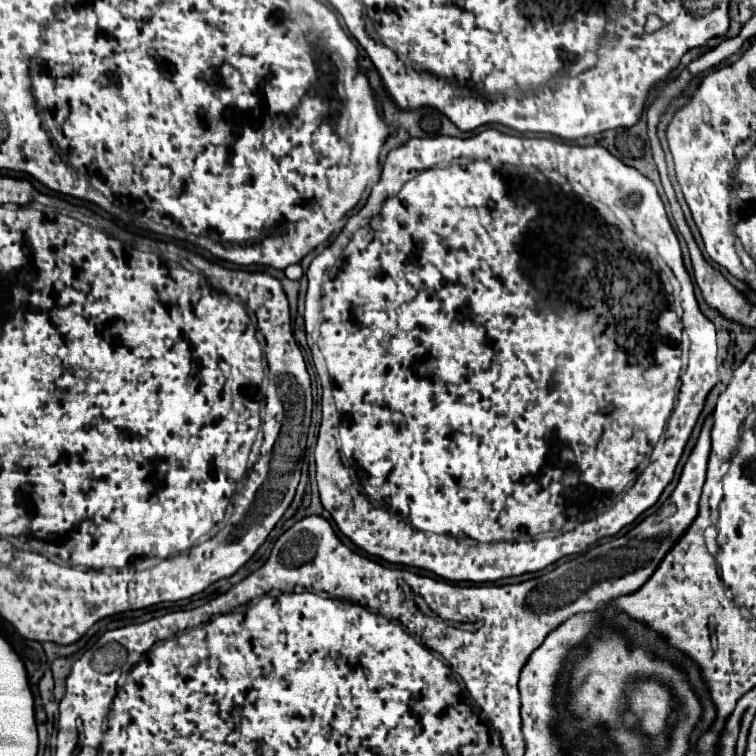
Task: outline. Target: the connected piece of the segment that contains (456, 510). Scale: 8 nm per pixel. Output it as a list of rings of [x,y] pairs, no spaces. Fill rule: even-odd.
[[[487,129],[487,131],[481,131],[481,133],[477,133],[477,135],[473,135],[473,137],[469,137],[469,139],[459,139],[459,137],[447,137],[447,135],[435,135],[435,137],[423,137],[423,139],[421,139],[421,137],[413,137],[413,139],[409,139],[409,141],[407,141],[407,143],[405,143],[405,145],[401,145],[401,147],[397,147],[397,149],[391,149],[391,151],[389,151],[389,155],[387,155],[387,159],[385,159],[385,165],[383,165],[383,173],[381,173],[381,181],[379,181],[379,183],[377,183],[377,185],[375,185],[375,187],[373,187],[373,191],[371,191],[371,197],[369,197],[369,199],[367,199],[367,203],[365,203],[365,207],[363,207],[363,209],[361,209],[361,211],[359,211],[359,213],[357,213],[357,215],[353,215],[353,217],[349,217],[349,219],[347,219],[347,225],[345,225],[345,229],[343,229],[343,231],[341,231],[341,233],[339,233],[339,235],[337,235],[337,239],[335,239],[335,241],[333,241],[333,243],[331,243],[331,245],[329,245],[329,247],[325,247],[325,249],[323,249],[323,251],[321,251],[321,253],[319,253],[319,255],[317,255],[317,257],[315,257],[315,259],[313,259],[313,261],[311,261],[311,265],[309,265],[309,269],[307,269],[307,277],[309,277],[309,287],[307,287],[307,301],[305,301],[305,331],[307,331],[307,343],[309,343],[309,349],[311,349],[311,353],[313,353],[313,361],[315,361],[315,369],[317,369],[317,375],[319,375],[319,379],[321,379],[321,385],[323,385],[323,397],[321,397],[321,411],[323,411],[323,421],[321,421],[321,427],[319,427],[319,439],[317,439],[317,447],[315,447],[315,463],[317,463],[317,485],[319,485],[319,493],[321,493],[321,503],[323,503],[323,507],[325,507],[325,509],[327,509],[327,511],[329,511],[329,513],[331,513],[331,517],[333,517],[333,519],[335,519],[335,523],[337,523],[337,527],[339,527],[339,529],[341,529],[341,531],[343,531],[343,535],[347,535],[347,537],[349,537],[349,539],[351,539],[351,541],[353,541],[353,543],[355,543],[355,545],[357,545],[357,547],[361,547],[361,549],[363,549],[363,551],[367,551],[367,553],[369,553],[369,555],[375,555],[375,557],[381,557],[381,559],[385,559],[385,561],[389,561],[389,563],[401,563],[401,565],[409,565],[409,567],[417,567],[417,569],[425,569],[425,571],[431,571],[431,573],[435,573],[435,575],[439,575],[439,577],[443,577],[443,579],[449,579],[449,581],[475,581],[475,583],[483,583],[483,581],[489,581],[489,579],[491,579],[491,581],[497,581],[497,579],[503,579],[503,577],[513,577],[513,575],[523,575],[523,573],[531,573],[531,571],[539,571],[539,569],[543,569],[543,567],[547,567],[547,565],[549,565],[549,563],[553,563],[553,561],[557,561],[557,559],[561,559],[561,557],[567,557],[567,555],[573,555],[573,553],[581,553],[581,551],[585,551],[585,549],[587,549],[587,547],[589,547],[589,545],[593,545],[593,543],[597,543],[597,541],[599,541],[599,539],[603,539],[603,537],[611,537],[611,535],[615,535],[615,533],[619,533],[619,531],[621,531],[621,529],[623,529],[623,527],[625,527],[625,525],[629,525],[629,523],[633,523],[633,521],[635,521],[635,519],[637,519],[637,517],[639,517],[639,515],[641,515],[641,513],[643,513],[643,511],[647,511],[647,509],[649,509],[649,507],[653,507],[653,505],[655,505],[655,503],[657,503],[657,499],[659,499],[659,495],[661,495],[661,493],[663,493],[663,489],[665,489],[665,487],[667,487],[667,483],[669,483],[669,481],[671,481],[671,479],[673,479],[673,473],[675,473],[675,467],[677,467],[677,461],[679,461],[679,457],[681,457],[681,451],[683,451],[683,449],[685,449],[685,443],[687,443],[687,439],[689,439],[689,435],[691,435],[691,431],[693,431],[693,427],[695,427],[695,423],[697,423],[697,417],[699,417],[699,413],[701,413],[701,409],[703,409],[703,401],[705,401],[705,397],[703,397],[703,395],[707,395],[707,393],[709,393],[709,391],[711,391],[711,389],[713,389],[713,387],[715,387],[715,383],[717,383],[717,341],[715,341],[715,325],[713,325],[713,323],[711,323],[711,321],[709,321],[709,319],[707,319],[707,317],[705,317],[705,315],[703,315],[703,311],[701,311],[701,307],[699,307],[699,303],[697,303],[697,297],[695,297],[695,291],[693,291],[693,281],[691,281],[691,277],[689,277],[689,273],[687,273],[687,269],[685,269],[685,265],[683,265],[683,257],[682,257],[682,256],[681,256],[681,255],[682,255],[682,251],[681,251],[681,245],[680,245],[680,243],[679,243],[679,239],[677,239],[677,235],[675,235],[675,231],[673,231],[673,227],[671,227],[671,223],[669,223],[669,217],[667,217],[667,213],[665,213],[665,207],[663,207],[663,201],[661,201],[661,197],[659,197],[659,193],[657,193],[657,189],[655,189],[655,185],[653,185],[653,183],[651,183],[651,179],[647,179],[647,177],[643,177],[643,175],[641,175],[641,173],[639,173],[639,171],[635,171],[635,169],[633,169],[633,167],[627,167],[627,165],[625,165],[625,163],[621,163],[621,161],[619,161],[619,159],[617,159],[617,157],[615,157],[615,155],[611,155],[611,153],[609,153],[609,151],[607,151],[607,149],[603,149],[603,147],[601,147],[601,145],[593,145],[593,147],[577,147],[577,145],[567,145],[567,143],[561,143],[561,141],[555,141],[555,139],[547,139],[547,138],[545,138],[545,137],[541,137],[541,138],[539,138],[539,137],[513,137],[513,135],[505,135],[505,133],[499,133],[499,131],[495,131],[495,129]],[[663,261],[665,261],[665,263],[667,263],[667,265],[669,265],[669,267],[671,267],[671,271],[673,271],[673,273],[675,273],[675,277],[677,277],[677,281],[679,281],[679,283],[681,283],[681,293],[679,293],[679,297],[677,297],[677,295],[675,295],[675,293],[673,293],[673,285],[671,285],[671,281],[669,281],[669,277],[667,277],[667,267],[665,267],[665,263],[663,263]],[[683,327],[685,327],[685,331],[687,331],[687,335],[689,335],[689,341],[691,341],[691,349],[689,349],[689,363],[687,363],[687,367],[685,367],[685,371],[683,371],[683,375],[681,375],[681,391],[679,391],[679,397],[677,397],[677,405],[675,405],[675,407],[673,407],[673,399],[675,399],[675,385],[677,385],[677,379],[679,379],[679,373],[681,373],[681,353],[683,353],[683,351],[681,351],[681,341],[683,341]],[[691,391],[699,391],[699,403],[695,403],[695,395],[691,395]],[[665,425],[667,425],[667,431],[665,431],[665,441],[663,441],[663,447],[661,447],[661,449],[657,449],[657,451],[655,451],[655,453],[653,453],[653,447],[655,447],[655,445],[657,445],[657,441],[659,441],[659,437],[661,437],[661,433],[663,433],[663,429],[665,429]],[[335,429],[337,429],[337,435],[339,435],[339,437],[341,437],[341,451],[339,451],[339,447],[337,447],[337,435],[335,435]],[[345,463],[347,463],[347,465],[349,465],[349,467],[355,467],[355,471],[357,471],[357,475],[359,475],[359,483],[361,483],[361,485],[363,485],[363,493],[361,493],[361,491],[359,491],[359,489],[351,489],[351,477],[349,477],[349,469],[347,469],[347,465],[345,465]],[[631,481],[635,481],[635,483],[633,483],[633,485],[631,485],[631,487],[629,487],[629,491],[627,491],[627,493],[623,493],[623,489],[625,489],[625,487],[627,487],[627,485],[629,485],[629,483],[631,483]],[[597,493],[599,493],[599,495],[603,495],[603,497],[601,497],[601,501],[603,501],[603,505],[607,505],[607,503],[615,503],[615,497],[619,497],[619,495],[621,495],[621,493],[623,493],[623,495],[621,495],[621,497],[619,497],[619,501],[617,501],[617,503],[615,503],[615,505],[611,505],[611,507],[609,507],[609,509],[607,509],[607,511],[605,511],[605,513],[599,513],[599,515],[597,515],[597,507],[595,507],[595,505],[597,505],[597,503],[591,503],[591,495],[597,495]],[[585,511],[587,511],[587,517],[591,517],[591,519],[587,519],[587,521],[583,521],[583,523],[579,523],[579,525],[577,525],[577,527],[575,527],[575,529],[571,529],[571,531],[567,531],[567,533],[561,533],[561,535],[559,535],[559,537],[539,537],[539,539],[537,539],[537,535],[541,535],[541,533],[545,533],[545,531],[559,531],[559,529],[563,529],[563,527],[565,527],[565,523],[567,523],[567,521],[569,521],[569,519],[571,519],[571,515],[575,515],[575,517],[579,517],[579,519],[583,519],[583,513],[585,513]],[[503,533],[507,533],[507,535],[509,535],[509,533],[511,533],[511,535],[513,535],[513,537],[515,537],[515,539],[511,539],[511,543],[479,543],[479,539],[503,539],[503,537],[501,537],[501,535],[503,535]]]

